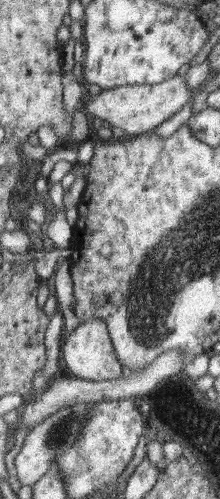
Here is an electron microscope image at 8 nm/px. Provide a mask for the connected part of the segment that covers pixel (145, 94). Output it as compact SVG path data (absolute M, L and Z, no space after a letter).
M174 76L156 85L130 85L102 91L92 100L89 99L88 85L84 84L86 99L83 109L88 117L107 121L110 126L122 129L128 135L143 136L150 134L166 120L174 118L194 97L195 90L189 86L186 76Z

